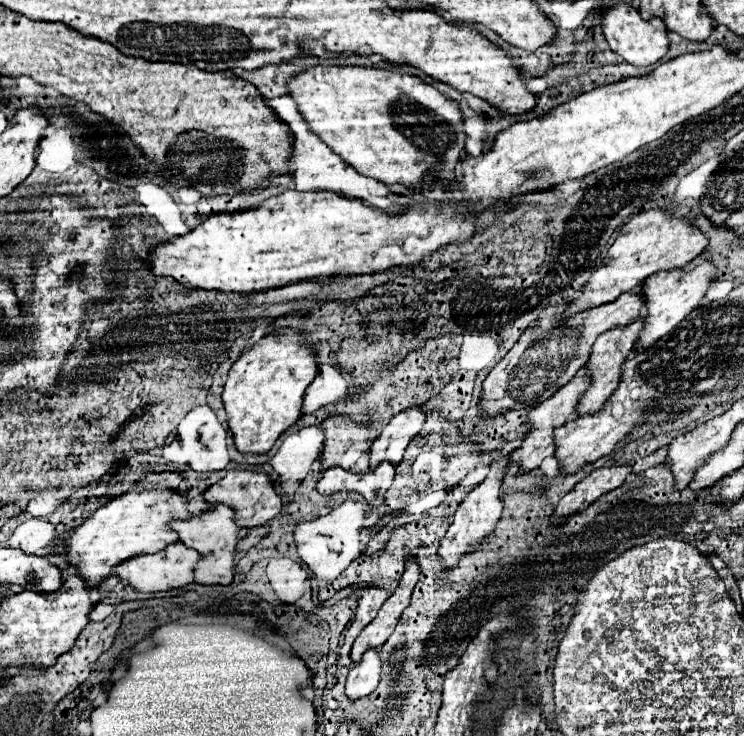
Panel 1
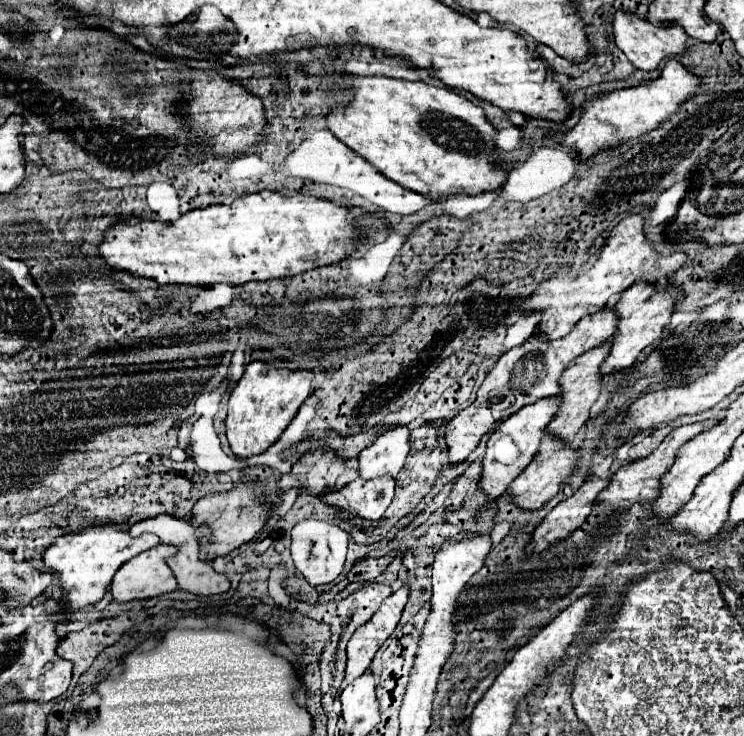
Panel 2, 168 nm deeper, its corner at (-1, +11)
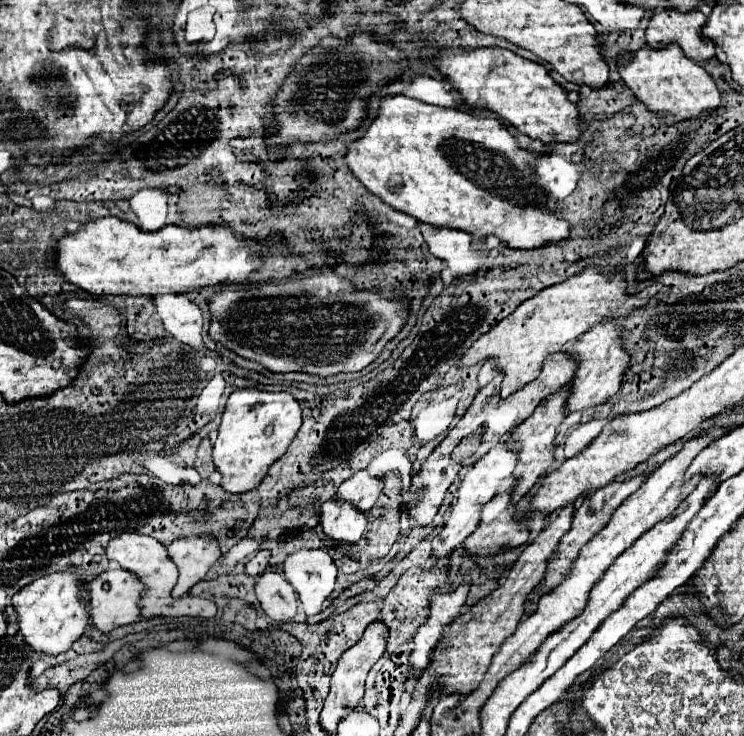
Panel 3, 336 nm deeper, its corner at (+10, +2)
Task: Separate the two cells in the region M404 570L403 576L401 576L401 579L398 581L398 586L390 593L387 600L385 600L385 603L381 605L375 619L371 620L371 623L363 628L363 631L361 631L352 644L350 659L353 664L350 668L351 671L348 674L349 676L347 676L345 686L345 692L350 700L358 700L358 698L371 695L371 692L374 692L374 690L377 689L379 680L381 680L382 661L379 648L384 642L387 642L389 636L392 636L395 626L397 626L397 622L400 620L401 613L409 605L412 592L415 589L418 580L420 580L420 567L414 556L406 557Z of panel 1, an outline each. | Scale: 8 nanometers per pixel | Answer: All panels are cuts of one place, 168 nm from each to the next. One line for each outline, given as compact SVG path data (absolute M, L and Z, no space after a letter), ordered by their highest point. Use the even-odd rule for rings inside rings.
M414 556L406 557L404 570L398 586L381 605L375 619L363 628L352 644L350 659L353 663L358 663L368 648L379 649L384 642L387 642L389 636L392 636L401 613L409 605L412 592L420 580L420 567Z
M373 647L363 653L358 663L352 664L345 686L345 692L350 700L371 695L371 692L377 689L382 677L381 664L379 649Z

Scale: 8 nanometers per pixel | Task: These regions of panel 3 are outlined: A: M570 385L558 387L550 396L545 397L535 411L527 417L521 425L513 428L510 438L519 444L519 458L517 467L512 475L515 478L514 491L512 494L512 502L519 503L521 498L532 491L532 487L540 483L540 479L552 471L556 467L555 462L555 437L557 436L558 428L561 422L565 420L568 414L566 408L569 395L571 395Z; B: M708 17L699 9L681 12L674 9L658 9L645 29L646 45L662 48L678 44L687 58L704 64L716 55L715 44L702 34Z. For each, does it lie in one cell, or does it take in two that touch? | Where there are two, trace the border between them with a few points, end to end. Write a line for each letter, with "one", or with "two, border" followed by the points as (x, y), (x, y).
A: one
B: one

